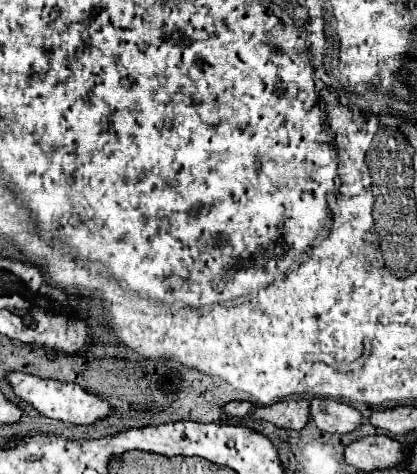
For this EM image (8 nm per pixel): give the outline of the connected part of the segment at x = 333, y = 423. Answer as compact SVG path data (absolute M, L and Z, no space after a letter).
M312 399L310 415L312 415L312 423L320 431L336 433L336 435L352 433L362 423L362 415L358 409L332 399Z

